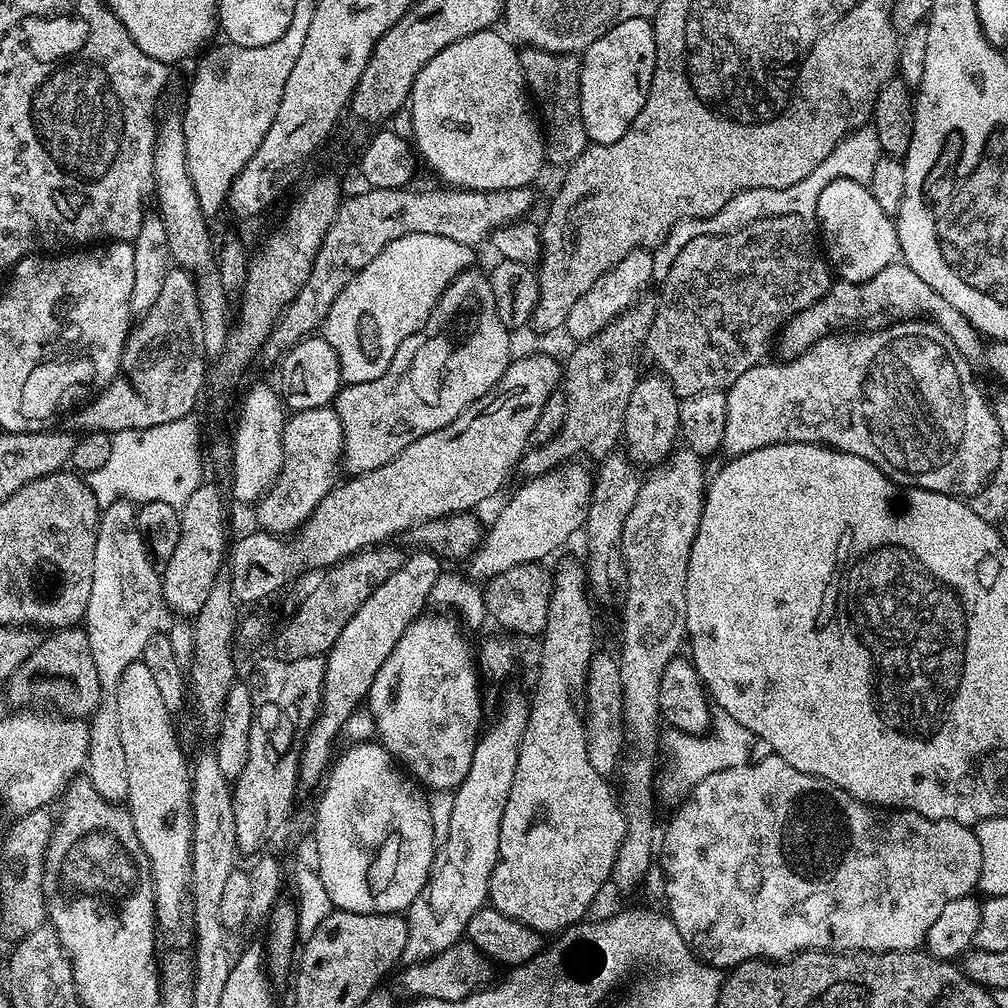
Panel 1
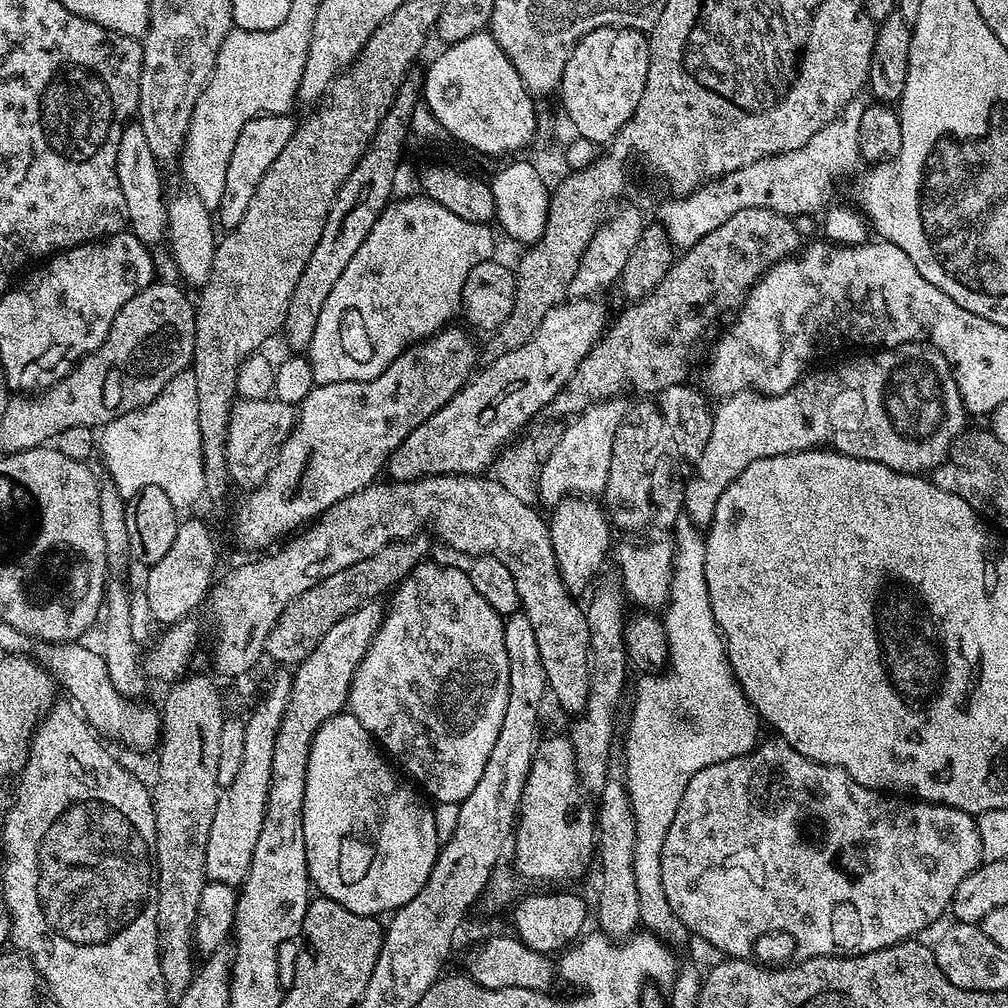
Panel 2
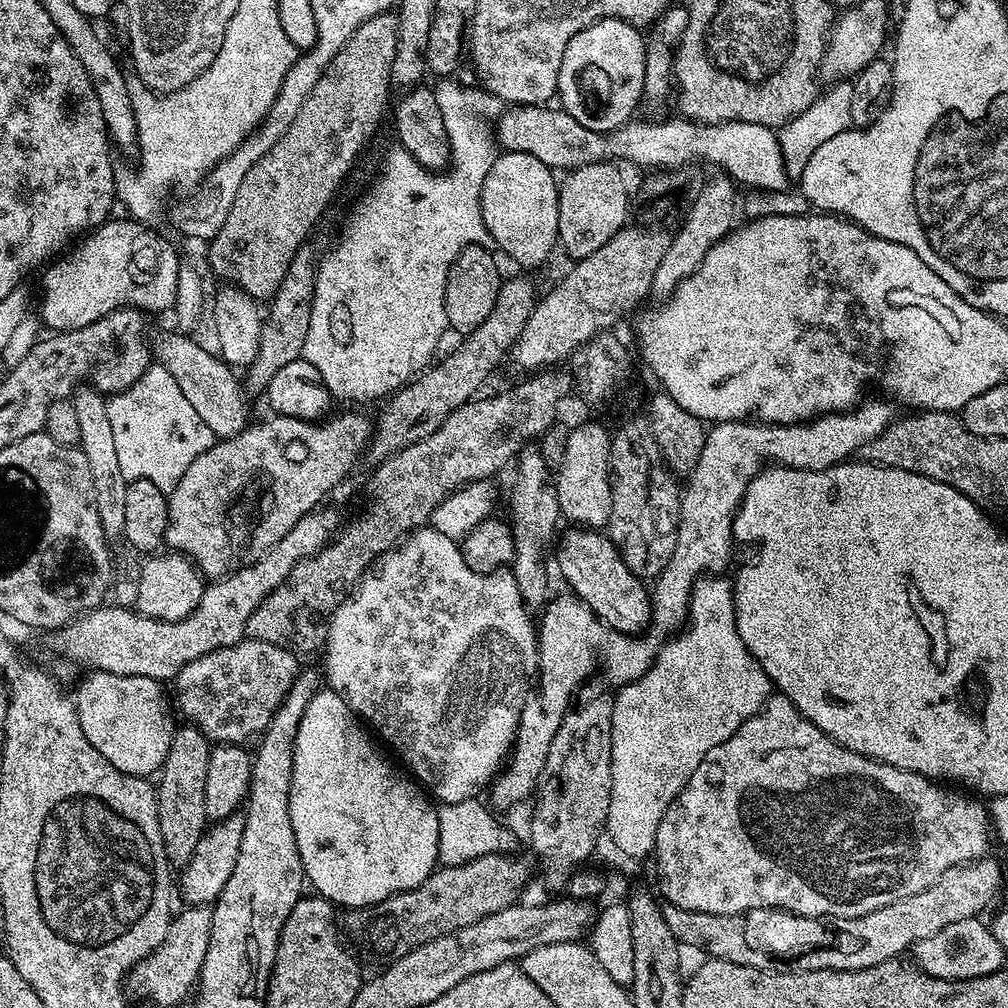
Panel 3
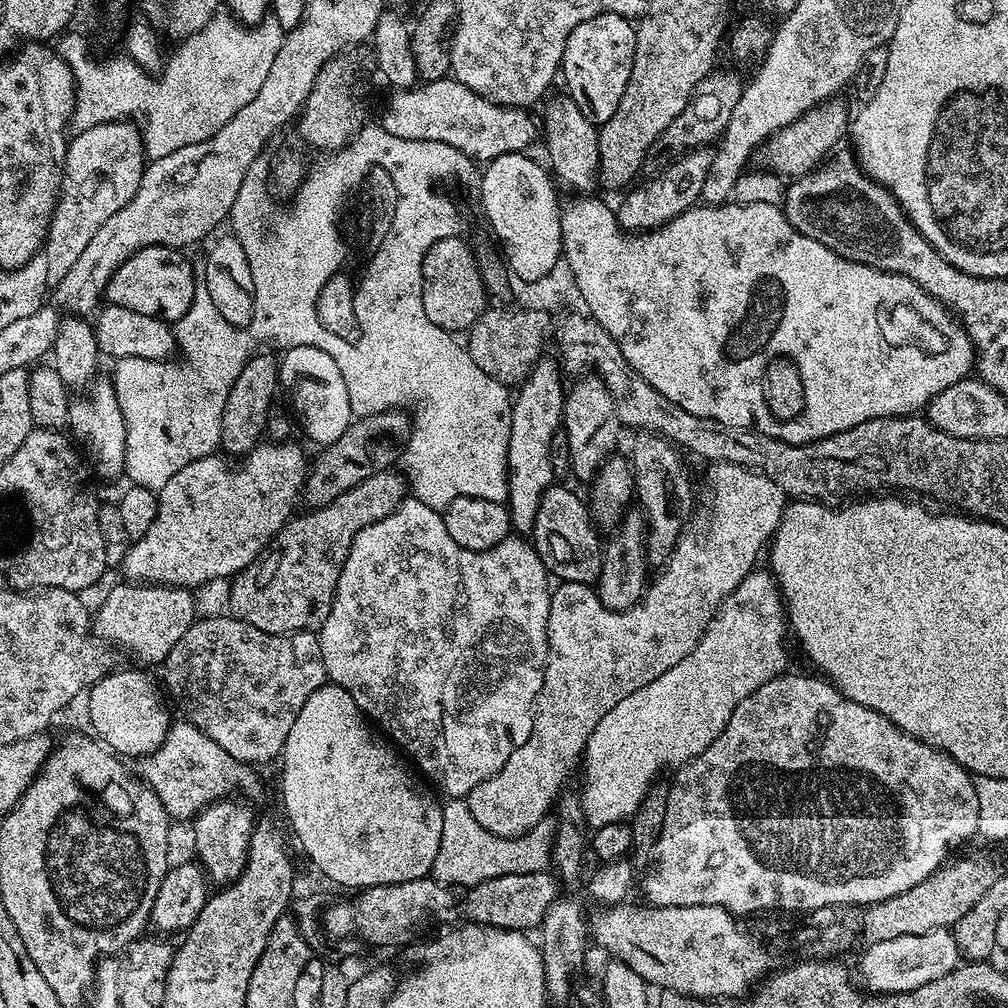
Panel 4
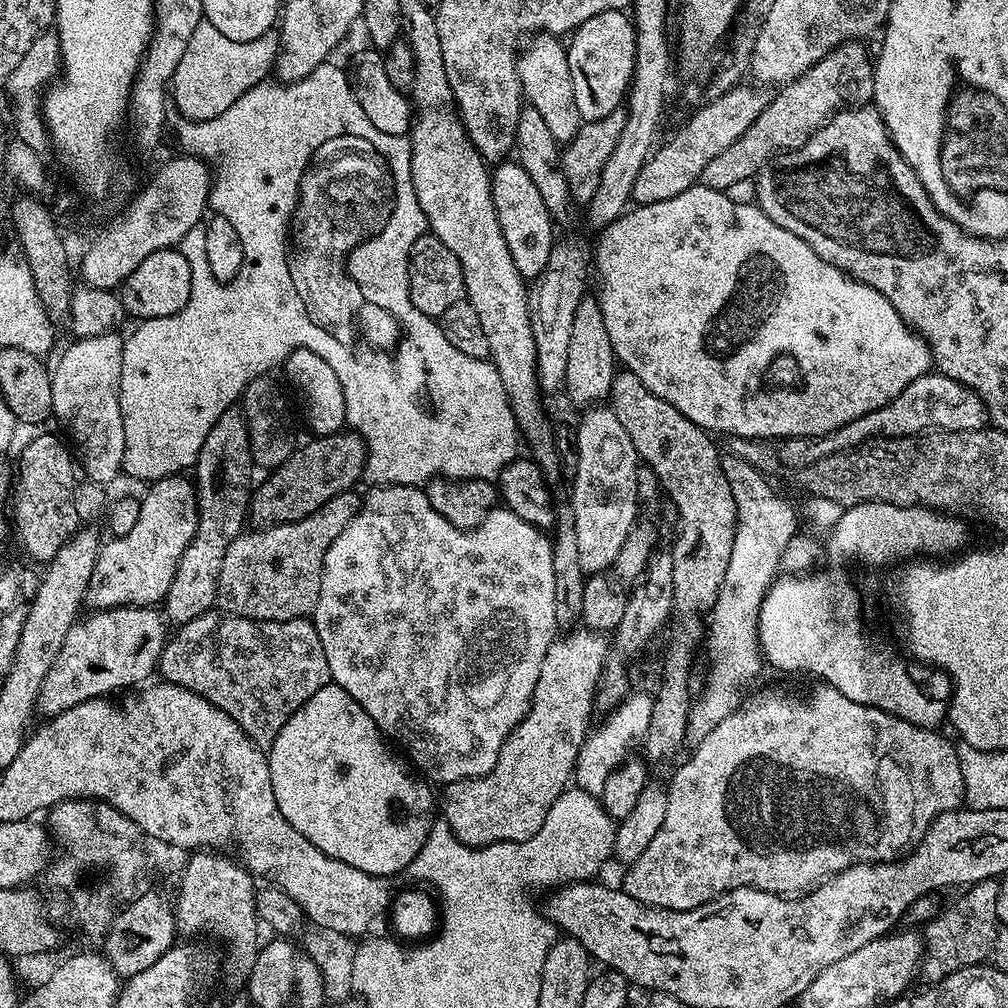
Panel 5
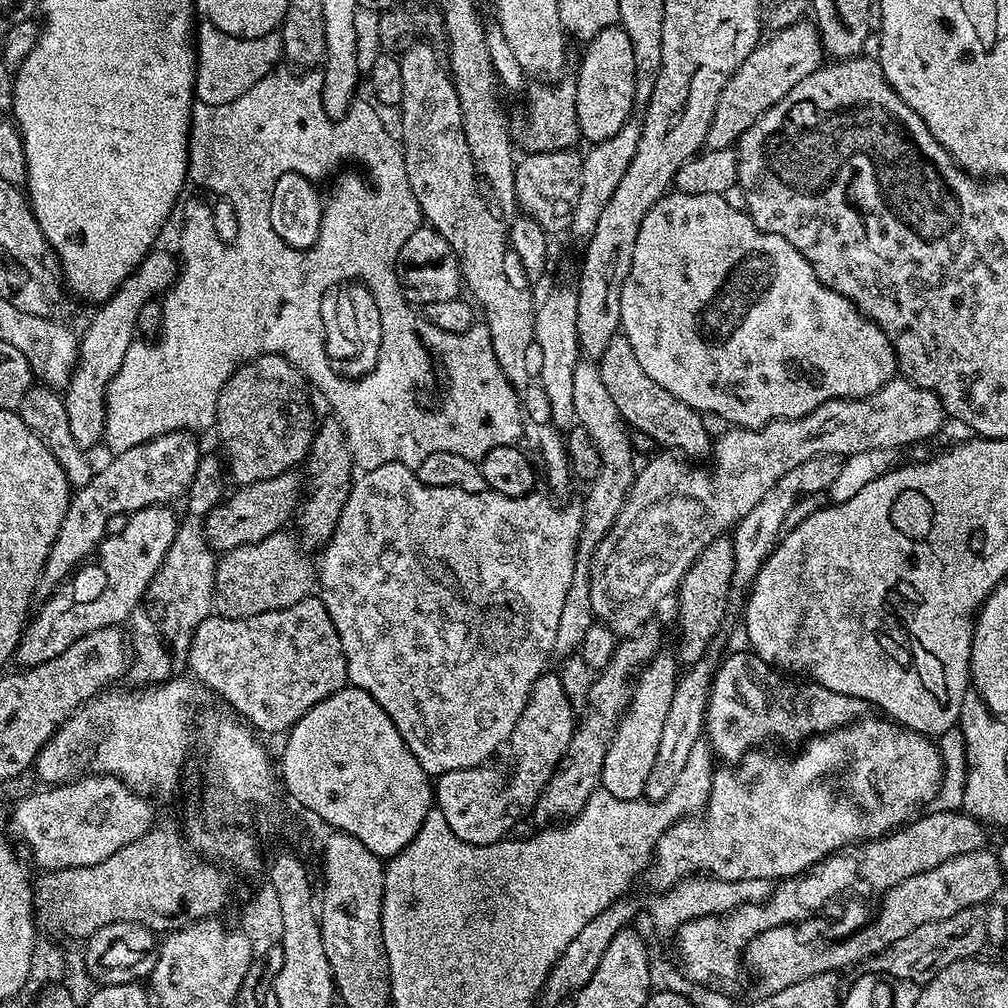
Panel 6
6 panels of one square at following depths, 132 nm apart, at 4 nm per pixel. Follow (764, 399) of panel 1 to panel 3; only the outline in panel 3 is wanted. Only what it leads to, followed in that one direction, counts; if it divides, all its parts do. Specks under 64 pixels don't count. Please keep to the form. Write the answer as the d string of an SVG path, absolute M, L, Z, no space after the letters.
M864 402L849 411L817 416L802 424L758 424L741 420L713 423L708 437L707 432L703 437L700 457L692 468L688 488L686 484L680 498L680 521L672 561L655 581L656 589L653 587L650 592L653 634L668 638L683 629L690 616L696 581L702 574L723 573L723 568L731 562L736 512L750 482L761 471L764 456L816 456L817 468L829 468L847 461L851 452L859 453L865 444L894 423L893 405L888 404Z

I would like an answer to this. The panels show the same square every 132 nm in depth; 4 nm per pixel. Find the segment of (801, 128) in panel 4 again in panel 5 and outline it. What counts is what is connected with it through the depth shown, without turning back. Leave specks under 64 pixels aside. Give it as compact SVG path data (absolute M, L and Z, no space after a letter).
M837 43L800 79L781 87L777 91L780 93L765 103L764 111L750 130L746 130L746 134L742 134L734 146L722 150L722 154L718 154L718 158L714 158L706 170L702 170L699 183L710 190L725 192L737 182L753 179L767 165L764 163L774 159L779 152L788 152L791 148L803 149L837 110L867 105L873 99L875 77L873 57L863 43Z

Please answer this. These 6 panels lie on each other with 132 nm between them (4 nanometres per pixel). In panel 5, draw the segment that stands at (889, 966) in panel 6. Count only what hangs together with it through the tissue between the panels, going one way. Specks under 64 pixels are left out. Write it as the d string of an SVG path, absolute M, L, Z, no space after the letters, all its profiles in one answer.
M995 879L979 880L967 889L965 896L960 896L944 913L933 915L932 919L923 925L922 931L922 976L927 983L938 983L950 974L963 972L965 968L975 964L984 964L993 955L998 921L996 919L996 903L998 902L999 883Z

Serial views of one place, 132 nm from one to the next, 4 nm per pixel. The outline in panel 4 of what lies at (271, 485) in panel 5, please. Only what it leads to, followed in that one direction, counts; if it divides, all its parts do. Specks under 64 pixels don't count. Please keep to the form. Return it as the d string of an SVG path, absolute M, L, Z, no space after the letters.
M404 410L391 412L379 412L373 416L362 416L353 419L351 426L334 442L323 445L320 452L311 461L308 478L302 489L303 495L308 495L309 509L321 508L338 494L346 494L354 486L366 482L379 472L387 472L399 461L404 445L408 442L408 436L412 432L412 421L409 413Z

